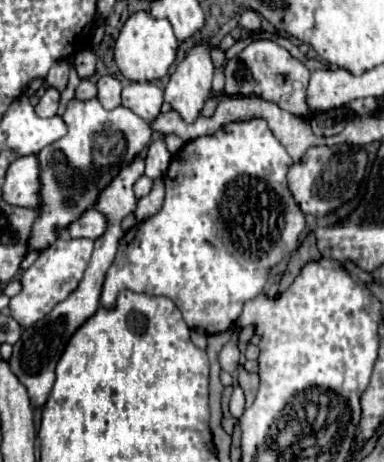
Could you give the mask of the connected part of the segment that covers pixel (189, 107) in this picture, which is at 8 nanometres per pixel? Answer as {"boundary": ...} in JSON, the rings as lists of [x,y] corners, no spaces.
{"boundary":[[[202,41],[186,51],[184,59],[170,75],[170,81],[164,89],[164,99],[182,115],[184,121],[192,123],[200,115],[212,87],[212,73],[214,65],[210,57],[210,45]]]}

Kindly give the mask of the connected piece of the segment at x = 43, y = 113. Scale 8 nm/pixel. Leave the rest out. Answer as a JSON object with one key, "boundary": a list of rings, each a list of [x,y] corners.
{"boundary":[[[48,87],[40,103],[36,105],[36,113],[40,117],[54,117],[58,113],[58,107],[60,107],[60,91],[54,87]]]}

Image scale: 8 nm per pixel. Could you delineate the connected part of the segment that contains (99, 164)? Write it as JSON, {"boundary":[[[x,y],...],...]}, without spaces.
{"boundary":[[[70,99],[62,117],[68,125],[68,133],[38,153],[42,207],[32,229],[30,249],[50,247],[72,221],[96,203],[98,189],[104,189],[124,165],[142,153],[152,135],[152,129],[142,117],[126,107],[106,111],[98,99]]]}

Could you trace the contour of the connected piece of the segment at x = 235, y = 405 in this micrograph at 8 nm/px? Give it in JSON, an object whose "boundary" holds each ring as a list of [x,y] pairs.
{"boundary":[[[234,387],[232,399],[230,399],[230,413],[234,417],[240,417],[244,413],[244,393],[242,393],[240,387]]]}

